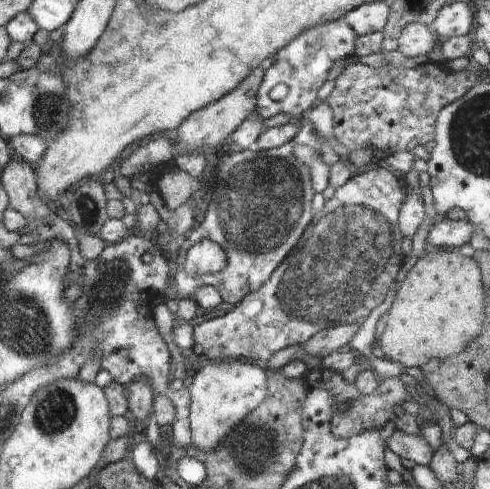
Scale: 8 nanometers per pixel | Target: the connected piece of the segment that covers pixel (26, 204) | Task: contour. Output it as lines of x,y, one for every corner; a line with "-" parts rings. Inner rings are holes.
12,157
6,164
1,182
9,198
9,208
20,212
29,223
50,216
50,208
38,196
38,185
34,166
30,162

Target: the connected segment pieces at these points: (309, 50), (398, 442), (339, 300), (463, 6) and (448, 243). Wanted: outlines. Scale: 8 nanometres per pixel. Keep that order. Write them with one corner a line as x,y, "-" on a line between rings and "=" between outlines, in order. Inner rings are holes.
330,20
316,24
314,28
307,28
298,38
284,45
274,56
276,62
263,74
257,90
256,114
263,119
279,113
290,117
305,116
305,113
318,102
318,90
326,82
334,62
355,55
356,38
357,34
344,20
-
276,86
288,88
286,96
278,101
270,98
270,92
=
394,430
393,434
386,440
388,448
400,456
414,460
416,464
429,466
434,450
421,436
402,434
=
379,167
378,170
368,170
362,174
354,174
344,186
335,189
333,197
330,197
324,204
323,208
314,211
310,224
306,227
304,234
300,240
293,246
293,249
286,255
286,258
272,272
270,278
256,292
248,293
232,310
221,317
216,317
194,327
194,343
202,346
203,354
212,360
214,359
243,359
249,362
258,362
259,360
269,360
271,356
279,350
288,348
288,346
296,346
304,344
311,336
314,336
319,330
327,329
328,327
338,326
341,324
358,324
360,326
363,320
376,308
380,306
386,294
396,280
398,271
405,261
405,255
402,250
402,233
398,228
399,212
402,204
406,202
406,196
400,188
398,179
391,171
384,167
=
448,2
439,10
430,28
440,42
452,37
471,35
473,23
472,8
466,2
=
444,217
431,227
427,242
440,248
460,248
470,243
474,232
474,224
469,220
453,220

